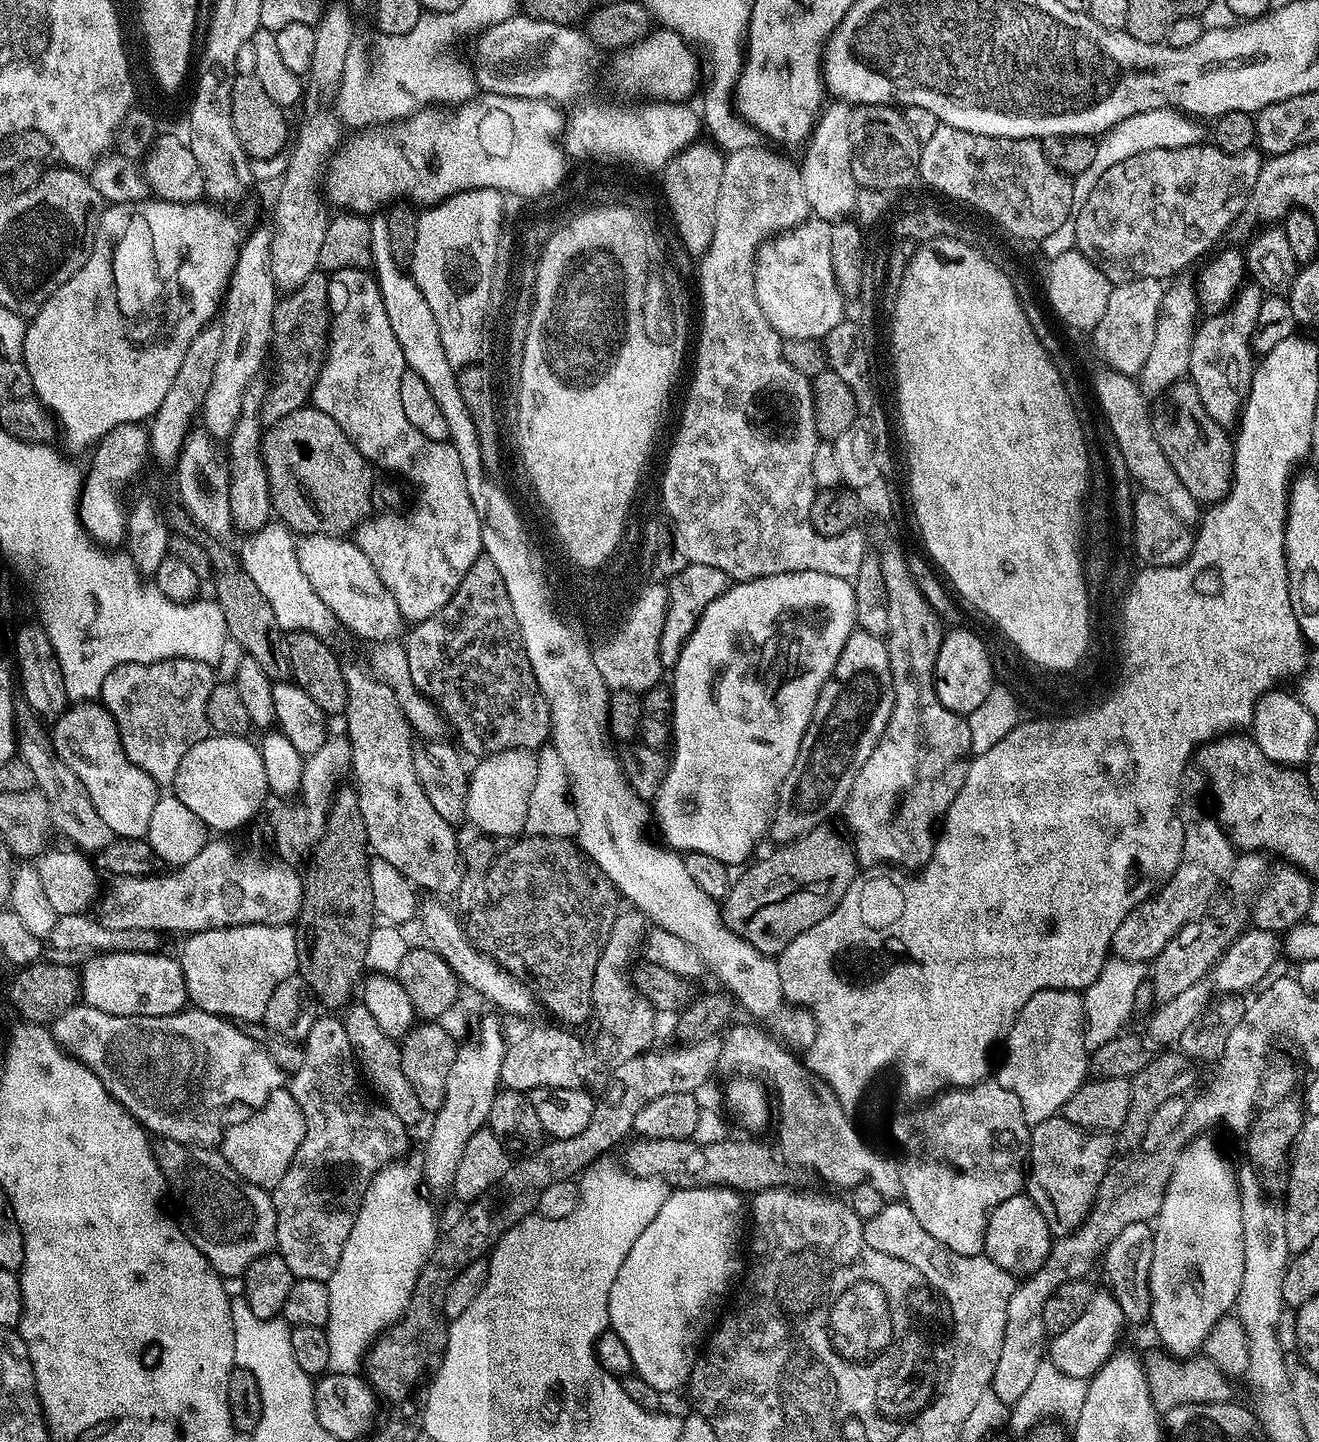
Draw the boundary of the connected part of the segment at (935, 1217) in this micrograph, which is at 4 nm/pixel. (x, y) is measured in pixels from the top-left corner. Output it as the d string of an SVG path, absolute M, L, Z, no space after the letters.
M985 1078L979 1084L972 1084L968 1088L954 1088L946 1092L941 1092L939 1096L921 1103L913 1112L904 1112L892 1124L892 1136L896 1139L896 1144L900 1147L900 1156L898 1155L898 1167L900 1169L900 1178L902 1180L902 1190L904 1191L903 1203L914 1210L914 1218L918 1218L919 1224L929 1232L942 1246L954 1250L958 1254L967 1256L978 1256L984 1251L984 1231L988 1225L988 1215L1006 1198L1014 1198L1021 1195L1022 1189L1026 1184L1026 1161L1028 1158L1028 1145L1030 1143L1030 1125L1024 1119L1024 1112L1020 1108L1018 1098L1010 1094L1010 1090L1003 1088L994 1078Z

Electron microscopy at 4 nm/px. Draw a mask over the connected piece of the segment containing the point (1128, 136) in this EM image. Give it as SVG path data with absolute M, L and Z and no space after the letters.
M1159 108L1158 110L1146 110L1142 114L1134 114L1122 122L1118 122L1107 132L1107 139L1112 139L1108 145L1101 147L1096 154L1096 160L1083 174L1075 177L1072 189L1074 198L1072 204L1085 204L1086 198L1090 198L1090 190L1102 178L1102 174L1110 166L1122 162L1136 154L1136 148L1148 150L1148 144L1164 144L1162 150L1178 150L1182 146L1194 146L1201 143L1206 136L1206 128L1203 123L1197 122L1187 112L1177 112L1174 108Z

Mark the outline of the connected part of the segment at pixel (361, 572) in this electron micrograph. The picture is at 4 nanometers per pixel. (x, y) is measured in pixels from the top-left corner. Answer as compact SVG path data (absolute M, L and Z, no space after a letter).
M326 534L301 535L296 540L298 566L310 582L314 594L326 602L341 625L345 624L356 636L362 636L367 642L396 640L399 637L402 617L394 594L382 586L378 570L370 566L370 558L351 539L344 536Z

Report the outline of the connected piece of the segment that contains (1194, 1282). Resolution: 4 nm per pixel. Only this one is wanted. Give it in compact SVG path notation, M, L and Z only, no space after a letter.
M1196 1138L1191 1141L1192 1148L1188 1148L1174 1160L1172 1177L1168 1183L1168 1189L1164 1195L1164 1201L1160 1207L1160 1213L1154 1218L1154 1231L1152 1241L1154 1242L1154 1254L1150 1262L1150 1274L1148 1275L1148 1293L1152 1299L1150 1309L1150 1325L1156 1331L1156 1336L1160 1339L1159 1347L1167 1355L1173 1358L1191 1358L1203 1349L1206 1338L1210 1330L1223 1316L1229 1315L1233 1311L1236 1299L1242 1286L1242 1270L1244 1269L1244 1255L1242 1254L1242 1204L1240 1202L1240 1187L1236 1185L1237 1173L1232 1172L1232 1168L1220 1157L1220 1152L1208 1141L1208 1138Z

